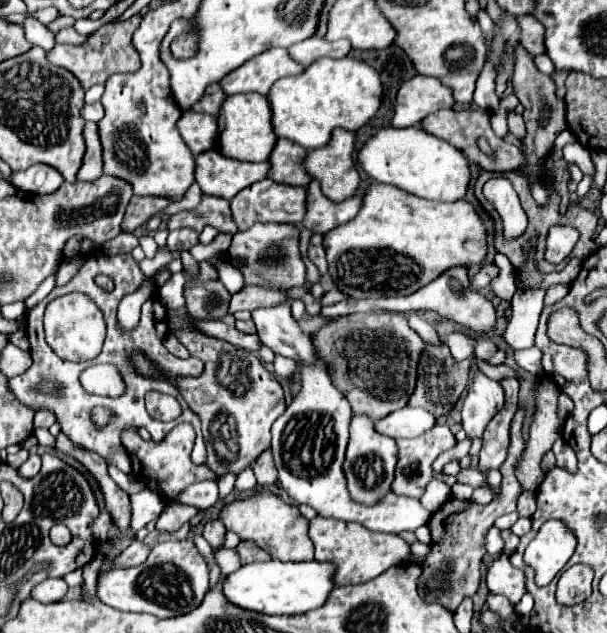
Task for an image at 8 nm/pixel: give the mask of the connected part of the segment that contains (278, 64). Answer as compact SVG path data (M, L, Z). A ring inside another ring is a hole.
M275 47L269 49L247 63L243 63L237 71L231 71L227 77L221 79L221 87L225 89L227 95L233 93L261 93L269 95L273 83L281 77L287 75L299 75L303 73L305 67L293 61L287 53L287 49Z

